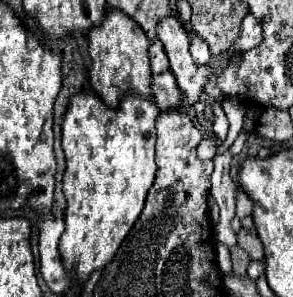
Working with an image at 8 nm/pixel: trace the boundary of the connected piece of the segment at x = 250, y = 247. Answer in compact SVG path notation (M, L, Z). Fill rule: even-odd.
M241 228L237 232L237 242L249 254L251 260L263 260L263 244L261 244L261 240L259 240L259 236L257 236L255 230Z

